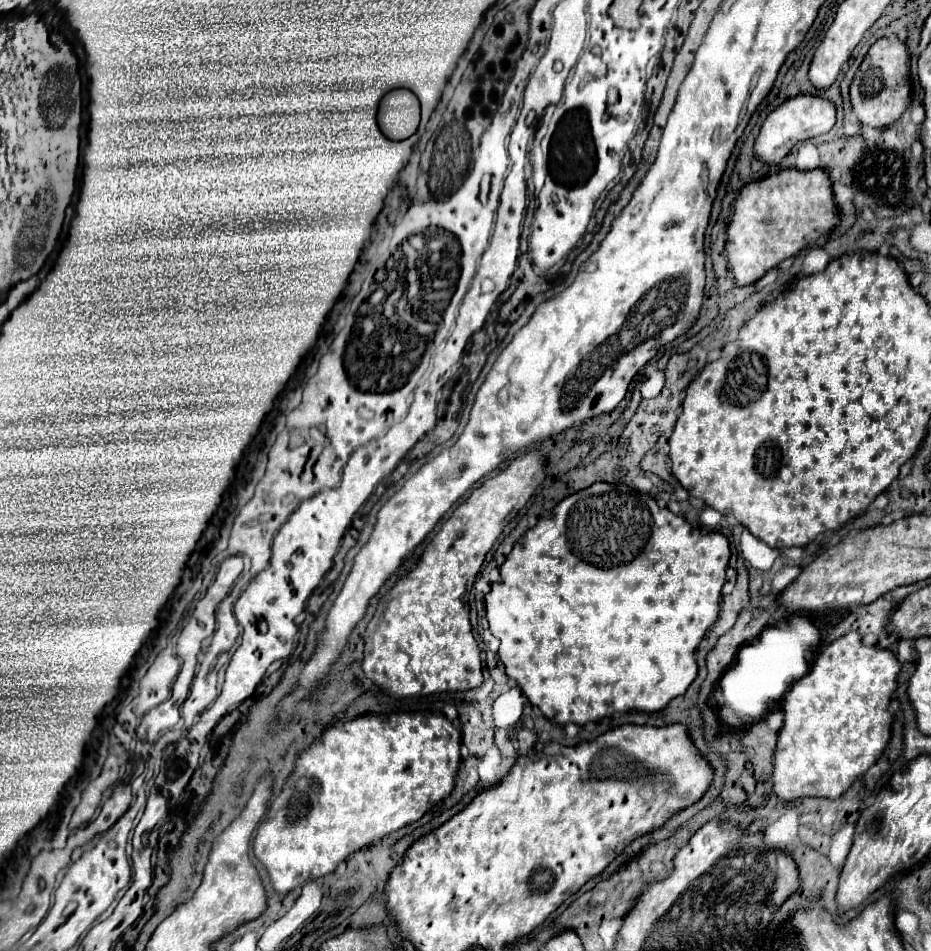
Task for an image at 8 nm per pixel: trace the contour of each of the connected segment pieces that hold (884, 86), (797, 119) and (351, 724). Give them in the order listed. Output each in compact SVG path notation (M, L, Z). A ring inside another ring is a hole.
M882 38L870 46L850 88L850 100L852 110L862 126L886 128L904 114L904 110L912 102L910 52L906 42L898 38Z
M798 94L780 104L774 112L768 114L768 120L762 124L760 136L756 140L756 156L768 164L778 164L782 158L790 154L790 150L804 140L822 136L832 130L836 124L836 106L832 100L816 94Z
M400 712L391 713L387 716L362 714L362 716L356 716L352 720L344 720L340 726L328 728L322 736L324 736L324 740L314 740L310 744L310 748L300 754L300 758L296 762L296 770L286 780L282 792L270 802L268 812L266 812L266 820L260 824L256 840L254 840L254 854L268 868L272 884L274 884L274 888L278 892L290 892L290 890L294 890L294 888L298 888L298 886L302 886L302 884L306 884L310 880L324 878L324 876L332 874L336 870L336 866L348 854L352 854L352 852L356 852L356 850L360 850L364 846L376 844L380 838L388 836L390 832L394 832L394 830L398 830L398 828L402 828L406 824L416 822L432 806L436 806L442 798L446 798L452 792L452 788L454 788L452 774L456 774L458 764L460 764L460 740L462 740L462 734L460 734L460 730L444 714L442 716L440 714L432 714L432 712Z

